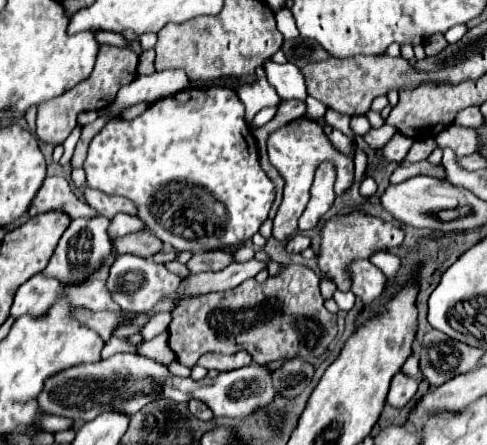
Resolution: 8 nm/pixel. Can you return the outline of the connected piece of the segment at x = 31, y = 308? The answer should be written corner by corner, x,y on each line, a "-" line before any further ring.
38,273
18,289
10,315
20,317
24,313
30,313
34,317
40,317
44,311
50,309
50,305
54,305
60,293
62,293
62,283

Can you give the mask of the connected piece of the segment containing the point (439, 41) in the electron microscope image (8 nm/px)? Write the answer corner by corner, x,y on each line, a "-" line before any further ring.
436,33
434,37
430,37
430,41
426,41
426,43
424,43
424,51
426,51
426,55
428,55
428,57
432,57
432,55
438,55
446,45
448,45
448,43
446,43
444,35

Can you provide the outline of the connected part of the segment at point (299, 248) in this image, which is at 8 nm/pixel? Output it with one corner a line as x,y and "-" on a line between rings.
296,235
296,237
292,237
292,239
288,241
288,251
290,251
290,253
302,253
308,245
310,245
310,239
308,239
308,237

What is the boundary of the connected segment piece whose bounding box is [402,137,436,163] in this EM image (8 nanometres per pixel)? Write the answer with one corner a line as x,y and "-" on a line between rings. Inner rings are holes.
416,139
408,151
408,155
402,159
402,161
408,161
408,163
414,163
414,161
422,161
422,159
428,159
428,155
436,149
436,141
434,139

